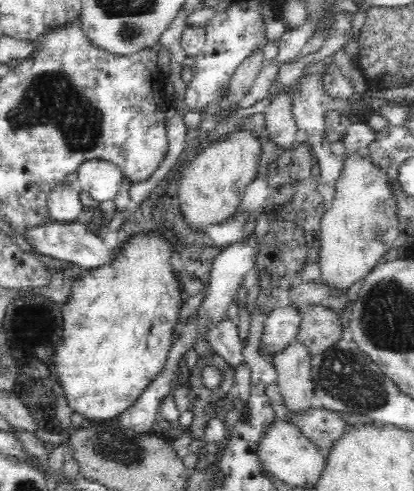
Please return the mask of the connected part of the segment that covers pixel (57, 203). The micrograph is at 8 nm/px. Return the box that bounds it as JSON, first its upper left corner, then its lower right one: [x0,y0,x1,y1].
[46,182,83,222]

